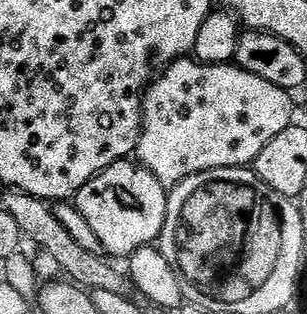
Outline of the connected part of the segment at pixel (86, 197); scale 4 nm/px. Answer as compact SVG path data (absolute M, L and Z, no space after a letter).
M133 160L111 164L99 172L75 196L75 205L87 224L91 224L105 254L128 256L139 248L154 245L160 239L167 216L167 188L145 166Z

